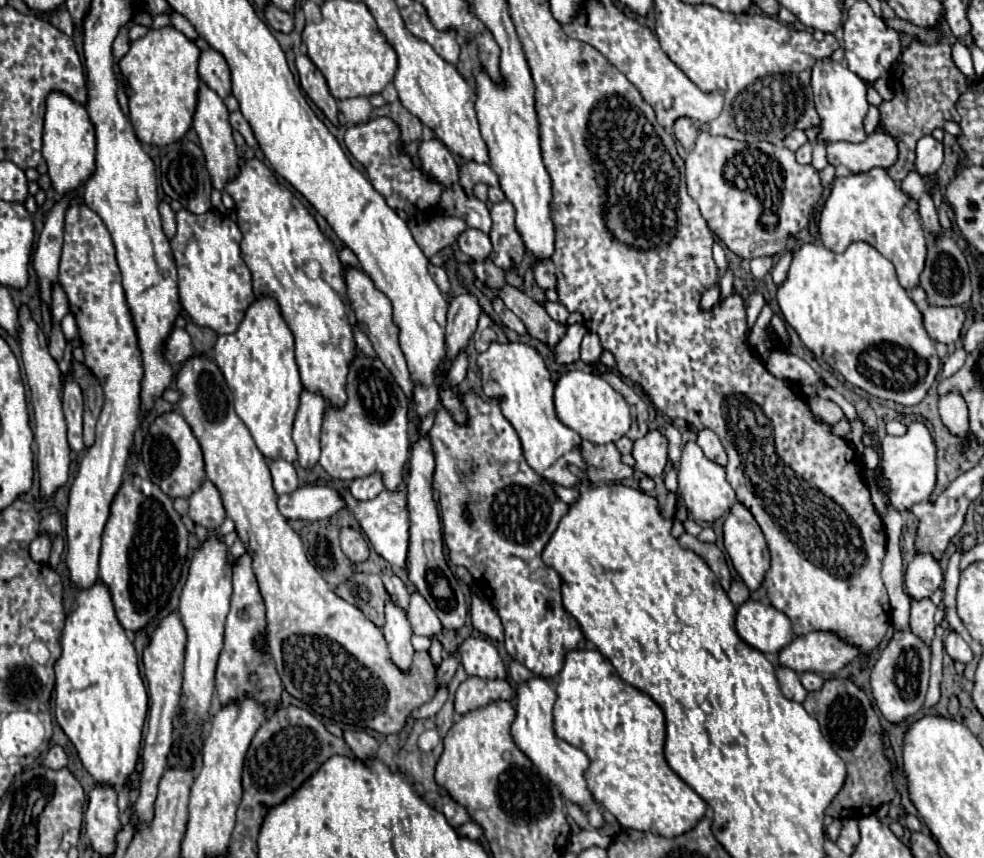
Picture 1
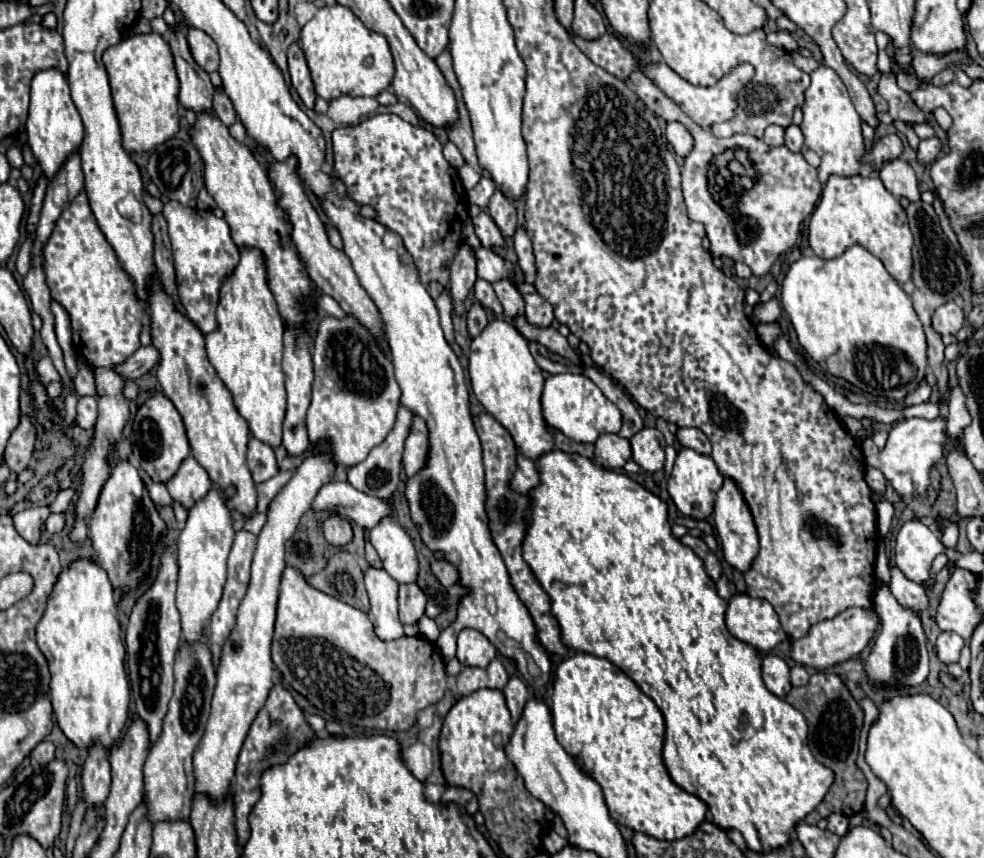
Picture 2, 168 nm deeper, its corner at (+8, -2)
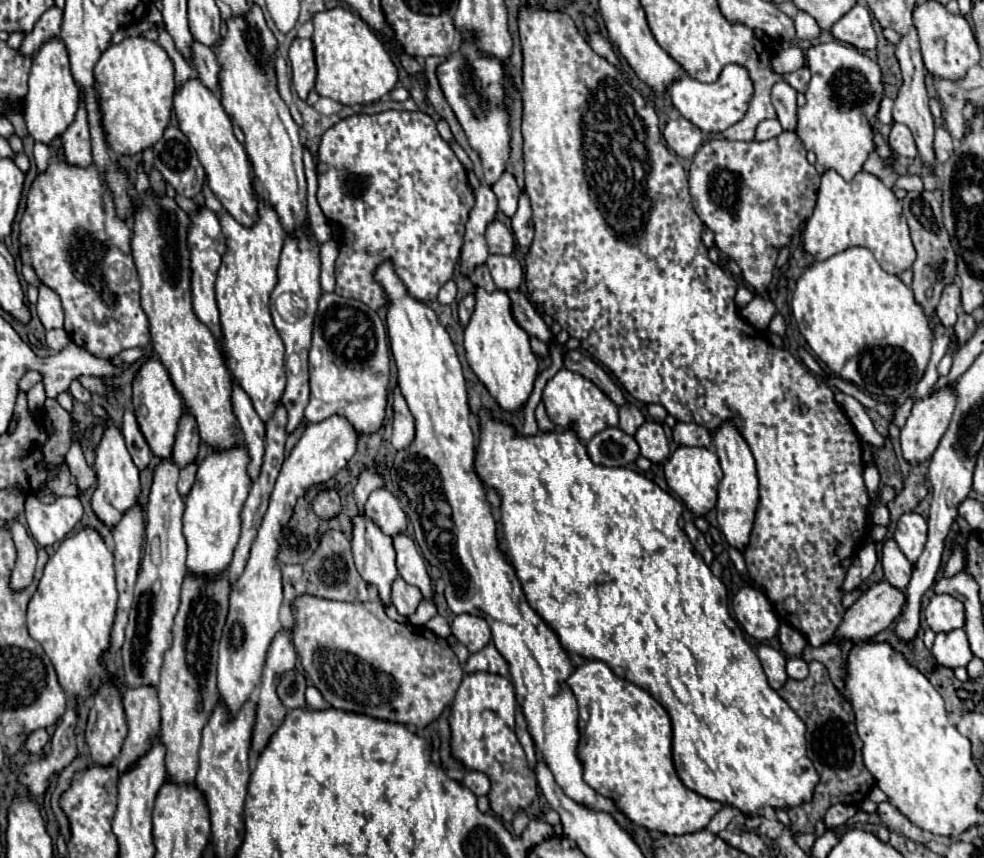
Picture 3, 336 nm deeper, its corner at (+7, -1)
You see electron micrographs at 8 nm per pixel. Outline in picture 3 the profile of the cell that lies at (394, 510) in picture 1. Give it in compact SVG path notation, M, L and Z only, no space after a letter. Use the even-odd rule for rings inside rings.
M397 533L397 535L393 535L393 547L397 553L399 573L405 573L407 583L417 585L421 589L421 593L425 595L425 599L431 599L431 579L427 575L425 561L423 561L421 553L417 551L415 541L411 537L407 537L405 533Z

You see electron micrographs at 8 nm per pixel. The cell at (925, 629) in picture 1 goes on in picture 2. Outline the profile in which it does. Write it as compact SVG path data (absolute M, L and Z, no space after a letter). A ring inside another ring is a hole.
M892 566L890 574L892 574L890 590L898 598L898 602L904 606L912 606L912 610L922 612L928 606L928 598L926 598L924 588L920 584L912 582L910 578L906 578L898 566Z

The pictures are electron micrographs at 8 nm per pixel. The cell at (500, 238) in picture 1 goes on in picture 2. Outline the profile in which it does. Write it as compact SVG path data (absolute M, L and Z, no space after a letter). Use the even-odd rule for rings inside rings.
M500 190L494 192L488 212L492 220L498 224L502 234L514 234L516 230L516 208L508 196L504 196Z

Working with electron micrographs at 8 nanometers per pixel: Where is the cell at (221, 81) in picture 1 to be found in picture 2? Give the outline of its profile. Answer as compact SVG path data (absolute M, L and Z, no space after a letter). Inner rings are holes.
M188 28L188 44L190 44L192 56L206 72L218 70L218 46L206 32Z

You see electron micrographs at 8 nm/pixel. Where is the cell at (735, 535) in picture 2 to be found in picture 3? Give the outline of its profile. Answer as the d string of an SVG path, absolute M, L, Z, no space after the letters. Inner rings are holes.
M723 423L715 433L713 441L717 447L717 457L723 469L723 479L719 481L717 487L716 513L719 527L731 547L737 551L743 551L745 545L749 543L751 531L753 531L753 521L757 515L757 501L759 501L759 491L757 491L757 473L755 473L755 461L753 455L745 443L745 439L739 435L733 423Z

